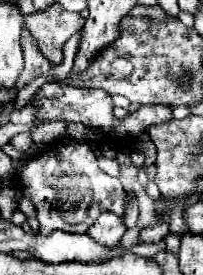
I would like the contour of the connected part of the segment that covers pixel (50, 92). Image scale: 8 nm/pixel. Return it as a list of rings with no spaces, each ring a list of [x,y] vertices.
[[[47,83],[39,89],[35,99],[41,103],[37,119],[63,121],[63,123],[83,123],[85,127],[93,127],[93,131],[103,131],[107,137],[111,137],[113,141],[117,141],[121,145],[129,143],[133,137],[137,139],[139,135],[143,135],[149,125],[173,119],[171,107],[167,107],[167,105],[143,105],[139,111],[135,111],[129,117],[125,117],[123,121],[119,121],[113,115],[113,99],[111,99],[111,95],[107,95],[107,91],[103,91],[103,89],[77,89],[75,85],[69,85],[69,83]]]

